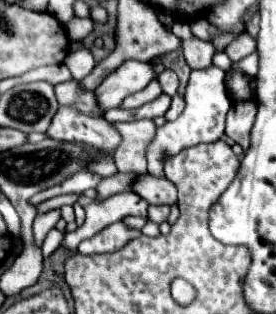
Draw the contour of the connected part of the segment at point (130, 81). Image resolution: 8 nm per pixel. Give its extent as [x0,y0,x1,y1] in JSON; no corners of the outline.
[95,59,157,109]

